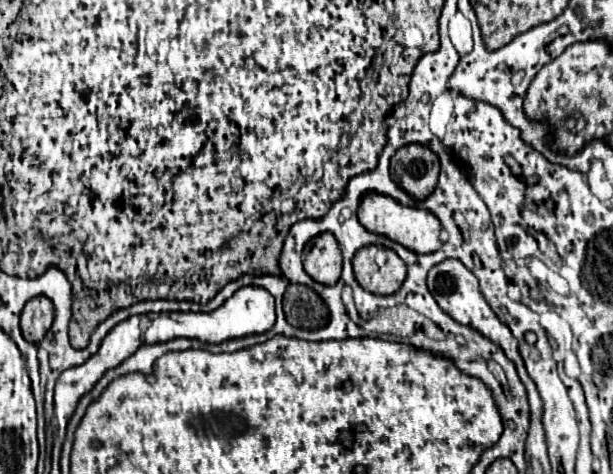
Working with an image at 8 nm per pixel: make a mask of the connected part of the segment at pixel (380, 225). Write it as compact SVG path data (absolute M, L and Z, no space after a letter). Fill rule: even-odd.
M367 194L357 210L359 222L375 234L383 234L389 240L403 244L407 250L415 252L415 254L431 254L437 252L441 248L441 240L439 240L439 232L441 232L441 224L439 220L427 212L427 210L415 210L415 208L407 208L401 206L399 202L395 202L389 196L383 194Z

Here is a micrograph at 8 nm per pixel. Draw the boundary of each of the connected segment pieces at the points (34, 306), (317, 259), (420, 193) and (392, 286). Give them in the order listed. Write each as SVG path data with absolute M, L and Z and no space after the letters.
M39 296L25 304L20 316L21 334L27 342L39 344L53 324L53 304L49 298Z
M321 234L313 238L309 248L305 250L305 272L319 284L333 286L339 282L341 276L341 250L337 246L337 240L333 234Z
M407 144L391 158L391 178L417 200L425 200L435 190L439 168L439 158L421 144Z
M365 246L353 258L353 274L363 290L377 296L389 296L401 288L407 268L391 249Z

